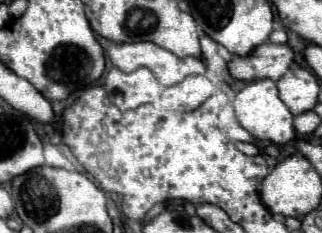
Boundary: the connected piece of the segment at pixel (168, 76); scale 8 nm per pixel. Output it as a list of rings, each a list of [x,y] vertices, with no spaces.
[[[154,42],[112,44],[106,52],[110,62],[122,72],[134,72],[136,68],[146,66],[166,86],[182,82],[186,76],[206,72],[206,66],[200,58],[194,56],[178,58],[176,54],[156,46]]]

